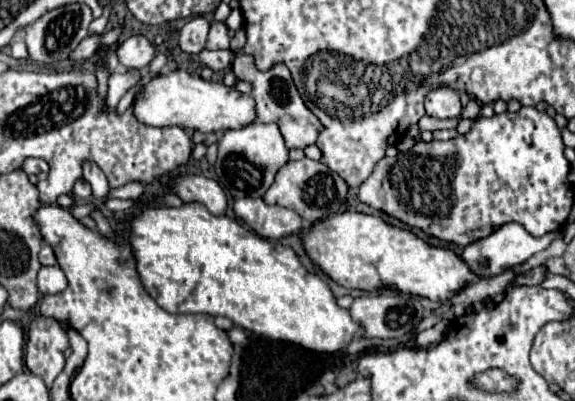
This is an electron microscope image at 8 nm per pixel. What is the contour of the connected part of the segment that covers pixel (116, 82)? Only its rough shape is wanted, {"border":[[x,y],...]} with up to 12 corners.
{"border":[[141,72],[111,74],[107,110],[113,112],[121,96],[139,82]]}

